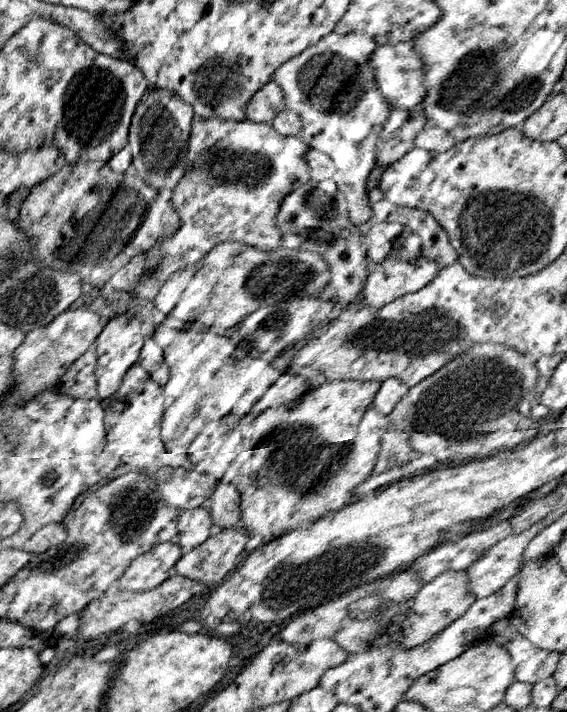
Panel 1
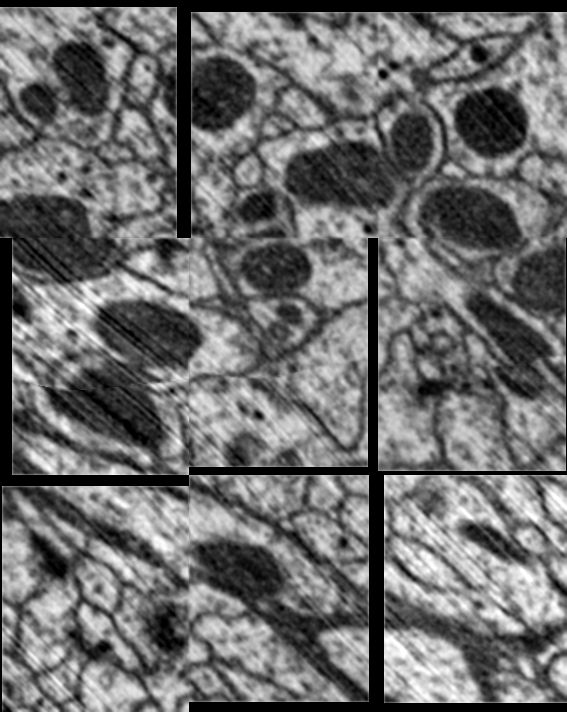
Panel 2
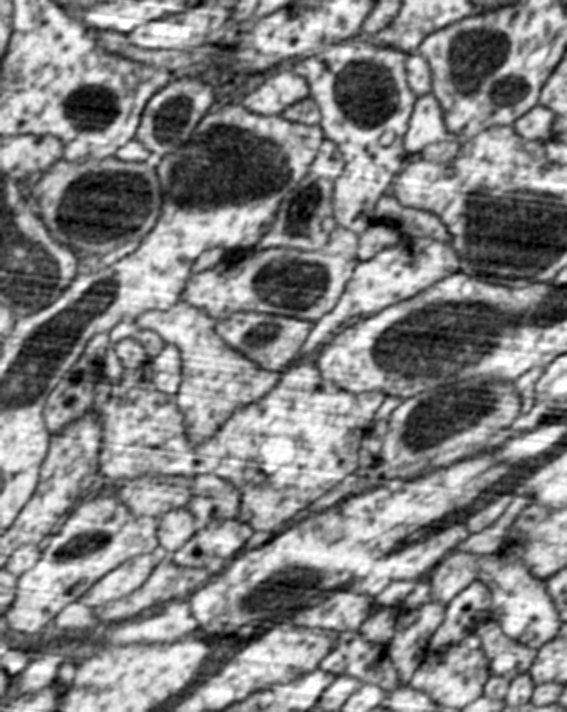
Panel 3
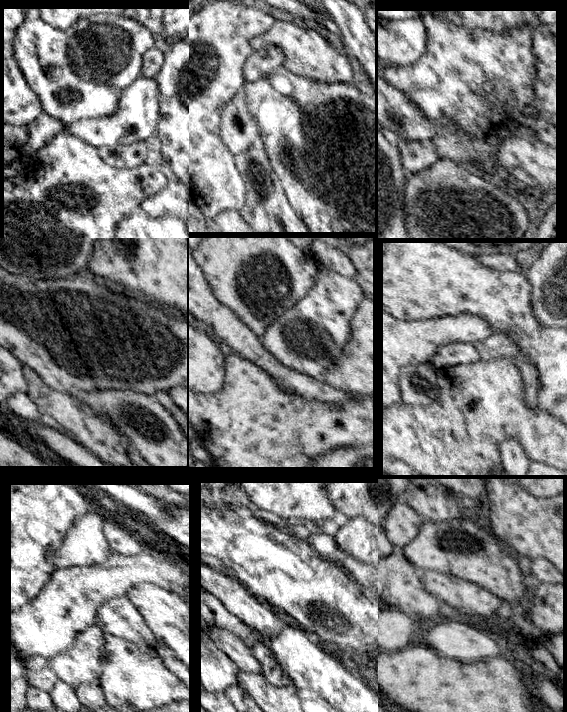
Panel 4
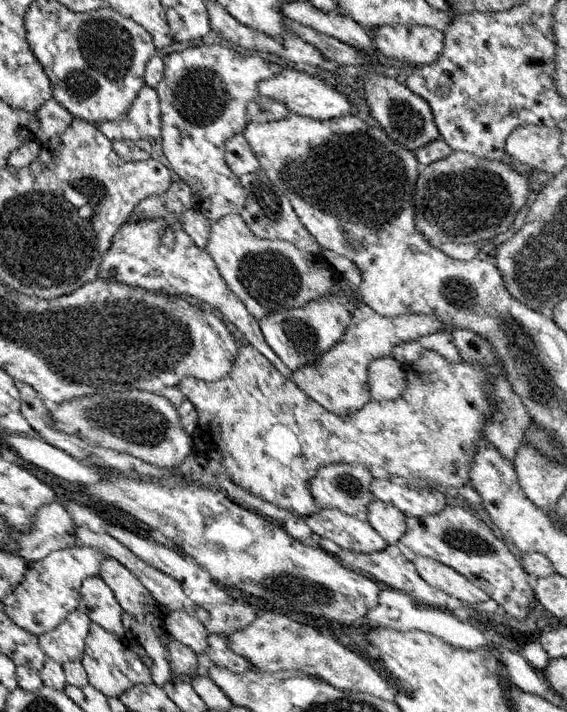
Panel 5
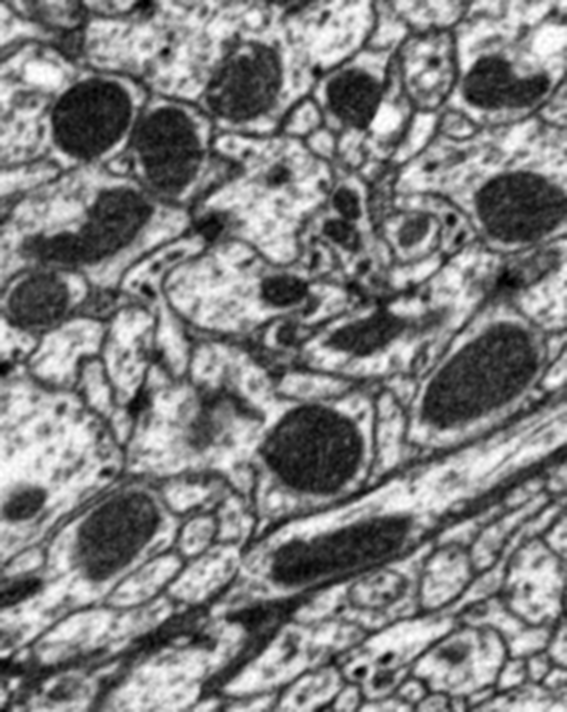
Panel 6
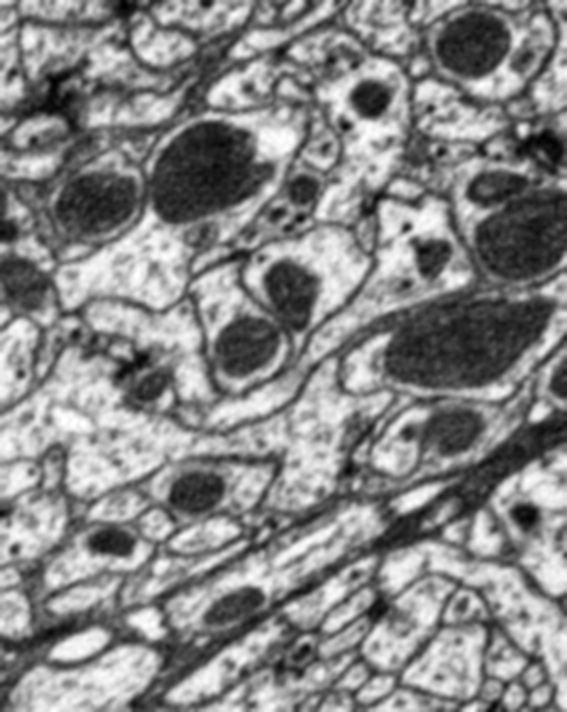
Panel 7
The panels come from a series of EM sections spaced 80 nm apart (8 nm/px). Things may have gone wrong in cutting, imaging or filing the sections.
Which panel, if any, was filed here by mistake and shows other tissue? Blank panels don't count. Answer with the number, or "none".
none

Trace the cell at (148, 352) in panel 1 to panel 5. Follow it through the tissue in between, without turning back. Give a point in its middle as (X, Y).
(386, 378)

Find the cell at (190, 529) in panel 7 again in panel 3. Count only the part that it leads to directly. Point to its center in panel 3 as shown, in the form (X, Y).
(215, 543)

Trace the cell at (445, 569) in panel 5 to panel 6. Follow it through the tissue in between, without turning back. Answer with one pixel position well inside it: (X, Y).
(151, 581)

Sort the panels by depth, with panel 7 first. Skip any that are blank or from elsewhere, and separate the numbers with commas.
7, 4, 5, 3, 2, 1, 6

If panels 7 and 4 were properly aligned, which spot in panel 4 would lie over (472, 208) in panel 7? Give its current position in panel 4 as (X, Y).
(90, 216)

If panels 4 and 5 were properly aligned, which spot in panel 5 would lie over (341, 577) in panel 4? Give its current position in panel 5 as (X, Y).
(325, 557)

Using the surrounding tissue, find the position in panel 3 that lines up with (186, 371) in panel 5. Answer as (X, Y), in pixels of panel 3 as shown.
(380, 383)

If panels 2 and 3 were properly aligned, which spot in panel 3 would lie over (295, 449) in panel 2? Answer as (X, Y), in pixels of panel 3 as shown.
(250, 459)

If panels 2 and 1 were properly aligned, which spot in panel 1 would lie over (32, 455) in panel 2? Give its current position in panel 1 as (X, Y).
(559, 456)

